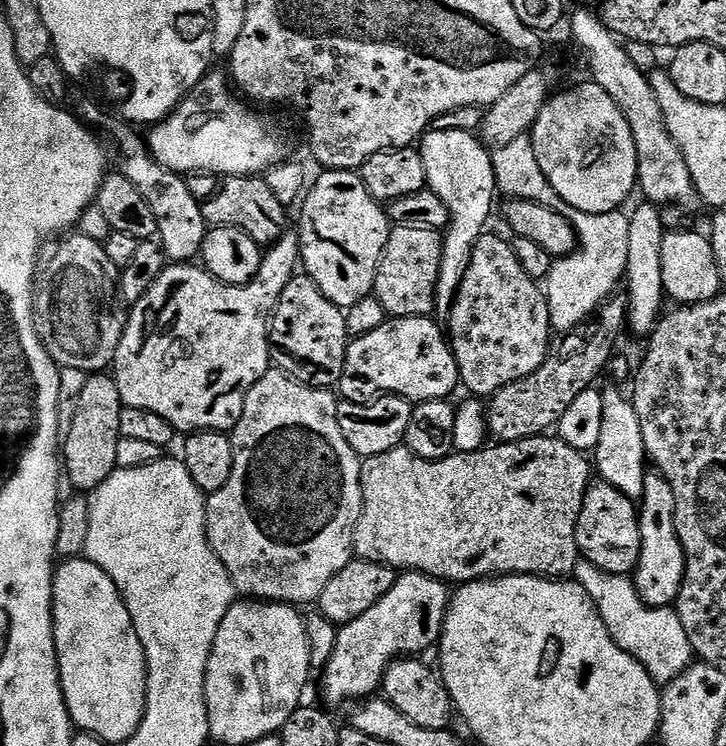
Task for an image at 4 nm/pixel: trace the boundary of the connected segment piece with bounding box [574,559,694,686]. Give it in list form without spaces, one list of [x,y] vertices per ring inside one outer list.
[[[581,559],[577,563],[574,579],[577,584],[582,585],[586,594],[590,594],[598,614],[602,614],[602,622],[606,622],[606,630],[610,630],[610,638],[614,638],[616,645],[622,650],[626,650],[626,654],[630,654],[630,658],[637,660],[646,670],[646,674],[650,674],[650,678],[658,686],[674,682],[694,663],[690,638],[686,638],[686,626],[682,626],[682,618],[678,618],[675,607],[649,608],[646,602],[642,602],[635,583],[628,576],[615,576],[598,570],[589,560]]]

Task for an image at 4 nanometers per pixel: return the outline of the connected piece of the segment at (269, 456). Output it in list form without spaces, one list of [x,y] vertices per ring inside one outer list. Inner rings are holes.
[[[269,370],[267,374],[246,394],[246,402],[242,410],[242,418],[232,429],[232,445],[234,446],[234,470],[230,470],[230,482],[222,486],[222,490],[211,493],[207,497],[208,506],[208,541],[214,550],[214,554],[226,566],[226,570],[232,579],[233,589],[241,597],[275,602],[278,604],[291,604],[293,606],[305,606],[311,602],[319,601],[322,590],[326,590],[326,582],[334,578],[345,568],[349,560],[354,556],[352,536],[356,533],[356,523],[362,514],[364,499],[362,498],[362,486],[360,485],[361,457],[342,438],[342,430],[338,426],[336,417],[336,405],[338,396],[335,391],[327,388],[311,388],[309,384],[299,384],[285,372]]]

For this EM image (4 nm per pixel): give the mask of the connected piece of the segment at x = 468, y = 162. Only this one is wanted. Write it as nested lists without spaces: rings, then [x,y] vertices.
[[[449,126],[446,130],[429,130],[420,137],[418,151],[422,158],[422,166],[426,166],[426,186],[442,200],[442,206],[448,211],[448,226],[443,229],[440,246],[440,259],[434,272],[434,308],[441,314],[452,310],[458,290],[466,278],[466,270],[470,268],[470,258],[474,254],[474,246],[485,235],[488,219],[492,216],[492,203],[498,200],[496,187],[496,166],[491,151],[482,143],[479,135],[467,132],[464,128]]]

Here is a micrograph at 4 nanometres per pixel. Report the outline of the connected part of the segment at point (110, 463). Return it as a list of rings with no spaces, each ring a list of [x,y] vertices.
[[[108,374],[89,375],[86,386],[78,398],[78,410],[74,410],[74,422],[62,440],[62,472],[80,494],[91,494],[110,474],[116,471],[116,455],[120,439],[122,410],[125,408],[118,394],[115,379]]]

